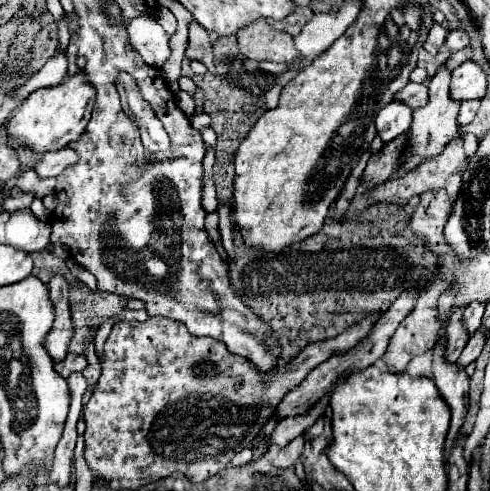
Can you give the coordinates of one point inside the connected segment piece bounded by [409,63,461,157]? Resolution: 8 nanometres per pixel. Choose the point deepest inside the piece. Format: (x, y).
(433, 126)

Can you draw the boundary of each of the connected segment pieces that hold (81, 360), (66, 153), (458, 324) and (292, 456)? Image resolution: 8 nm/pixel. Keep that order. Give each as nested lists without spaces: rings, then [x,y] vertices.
[[[68,352],[67,357],[65,357],[63,361],[57,361],[57,363],[55,363],[55,369],[57,369],[57,373],[61,373],[64,378],[68,378],[73,372],[82,372],[87,365],[88,363],[84,355]]]
[[[63,147],[59,151],[45,153],[43,159],[37,163],[35,171],[39,173],[39,177],[57,177],[59,171],[67,169],[73,163],[77,163],[77,153],[71,147]]]
[[[455,313],[451,317],[451,321],[445,329],[445,335],[447,335],[447,359],[457,361],[469,341],[469,331],[467,331],[465,321],[461,319],[461,313]]]
[[[305,435],[293,439],[287,447],[283,447],[283,449],[277,453],[277,457],[273,459],[273,465],[275,465],[275,467],[281,467],[281,469],[295,465],[295,461],[303,455],[303,447],[305,447],[305,443],[307,443]]]

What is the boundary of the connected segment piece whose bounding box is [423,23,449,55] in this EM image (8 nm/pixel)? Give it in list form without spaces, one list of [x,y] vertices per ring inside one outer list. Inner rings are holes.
[[[435,23],[435,27],[429,31],[429,37],[427,37],[425,45],[423,45],[425,51],[429,51],[431,55],[437,55],[439,49],[441,49],[441,45],[445,43],[447,35],[449,35],[449,29],[445,29],[443,25],[437,25],[437,23]]]

